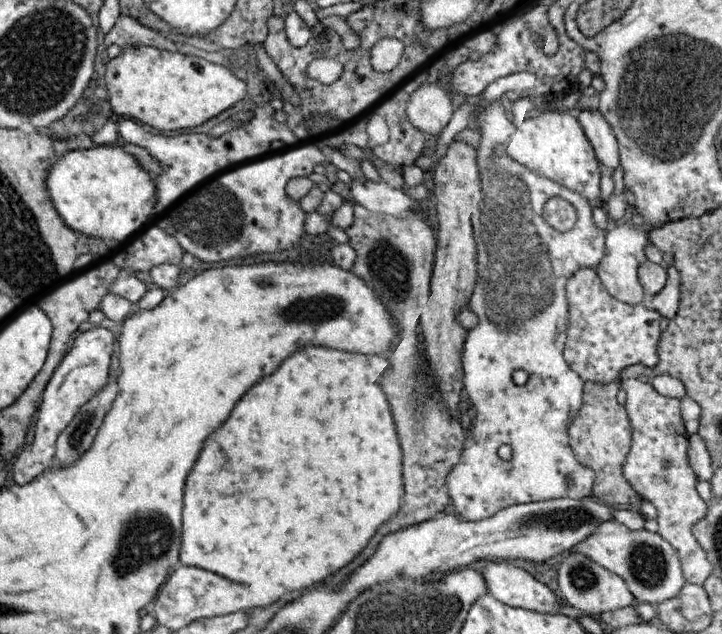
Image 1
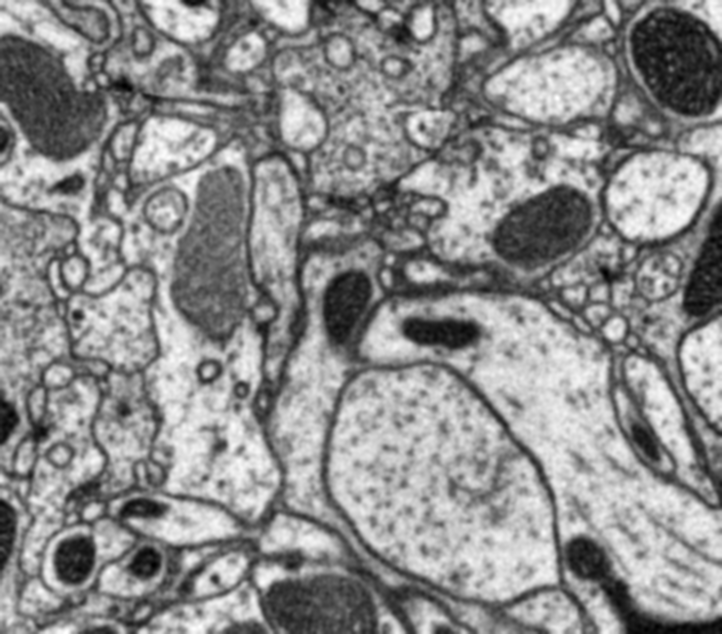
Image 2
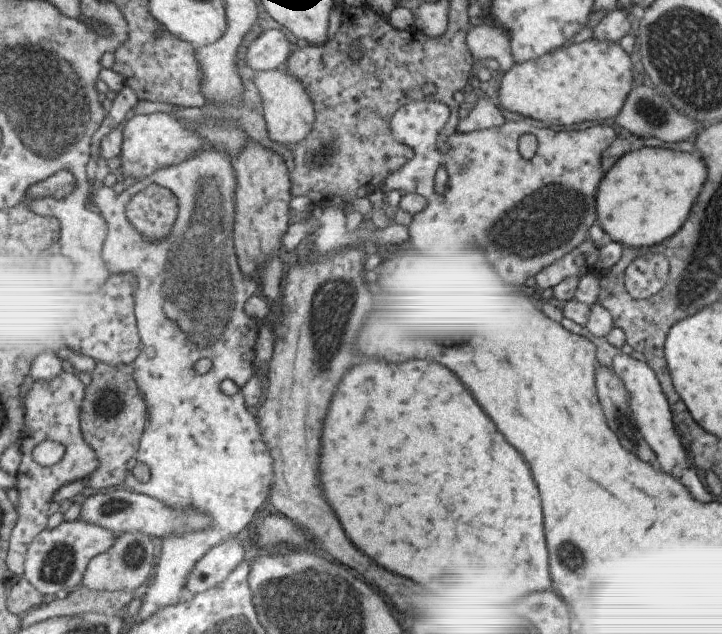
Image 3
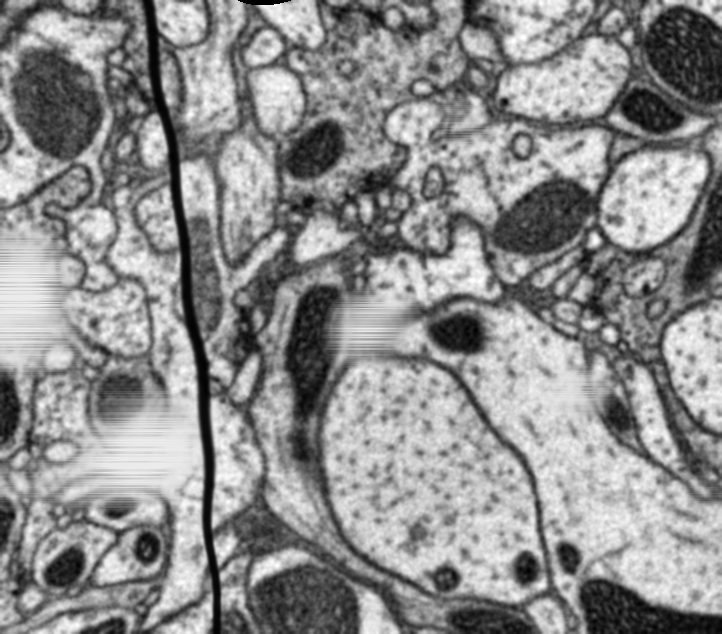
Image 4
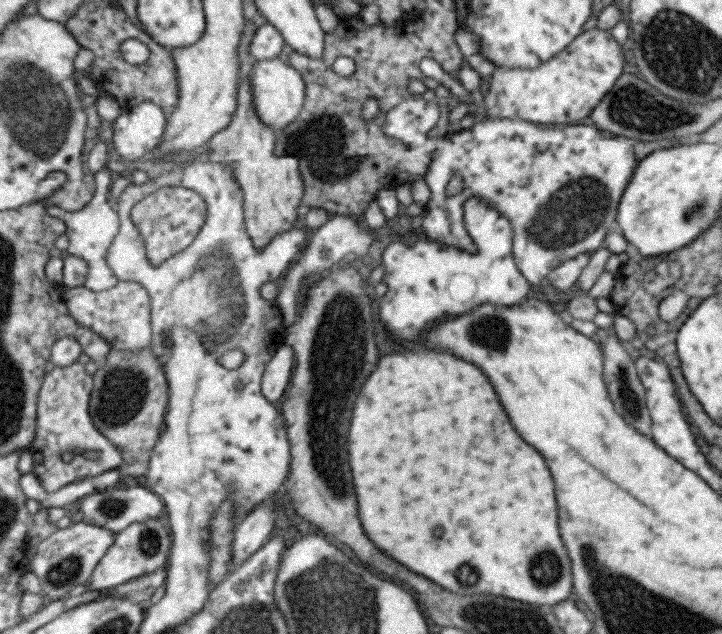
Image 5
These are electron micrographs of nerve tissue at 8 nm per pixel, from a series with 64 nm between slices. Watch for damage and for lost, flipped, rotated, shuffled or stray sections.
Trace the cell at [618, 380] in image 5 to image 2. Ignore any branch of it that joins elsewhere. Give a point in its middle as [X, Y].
[645, 446]

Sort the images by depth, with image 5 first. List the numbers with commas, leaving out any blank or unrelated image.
5, 4, 3, 2, 1

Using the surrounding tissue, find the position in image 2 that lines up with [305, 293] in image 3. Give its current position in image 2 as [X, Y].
[318, 294]

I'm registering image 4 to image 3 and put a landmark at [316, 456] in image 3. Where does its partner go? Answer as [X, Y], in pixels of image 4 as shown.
[305, 457]

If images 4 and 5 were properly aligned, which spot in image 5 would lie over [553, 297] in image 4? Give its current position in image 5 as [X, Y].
[572, 295]

